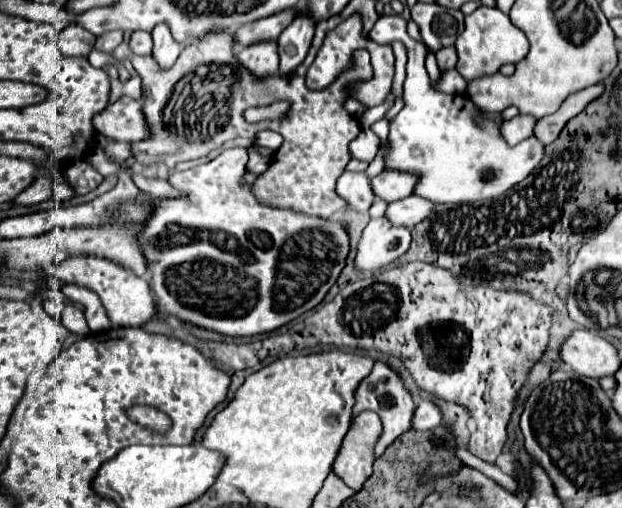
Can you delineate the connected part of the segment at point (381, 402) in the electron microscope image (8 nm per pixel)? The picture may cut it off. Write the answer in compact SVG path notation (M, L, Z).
M376 361L374 371L370 373L370 377L366 377L366 381L362 381L362 385L358 387L356 393L356 405L354 405L354 415L358 415L358 411L376 411L382 419L384 425L384 433L382 433L382 441L378 441L378 449L376 449L376 457L380 457L384 453L384 449L404 431L408 431L412 427L412 417L416 411L416 403L410 395L410 391L404 387L400 375L384 361Z

